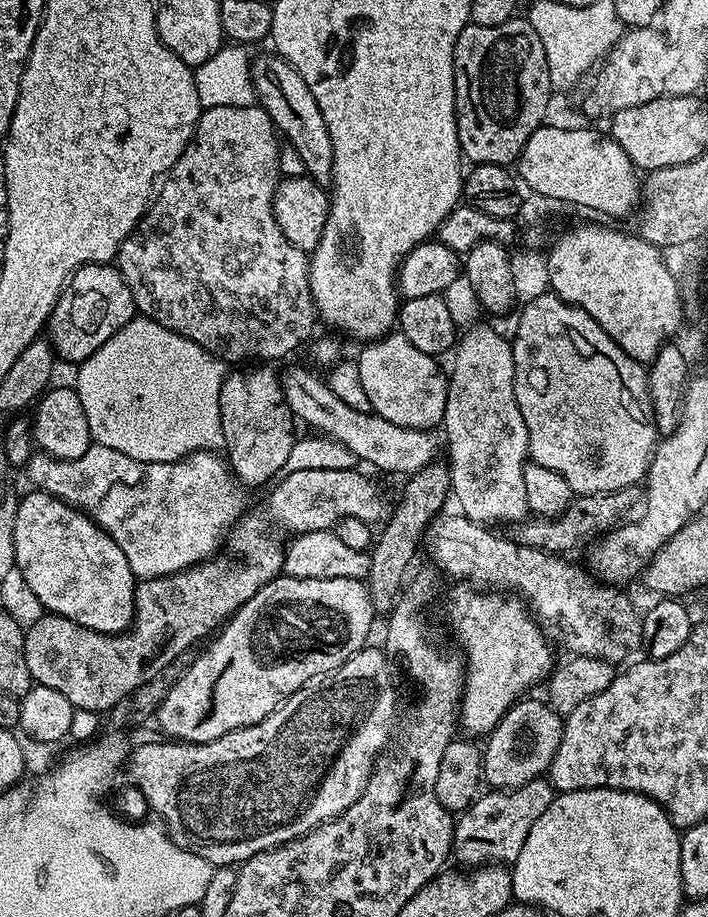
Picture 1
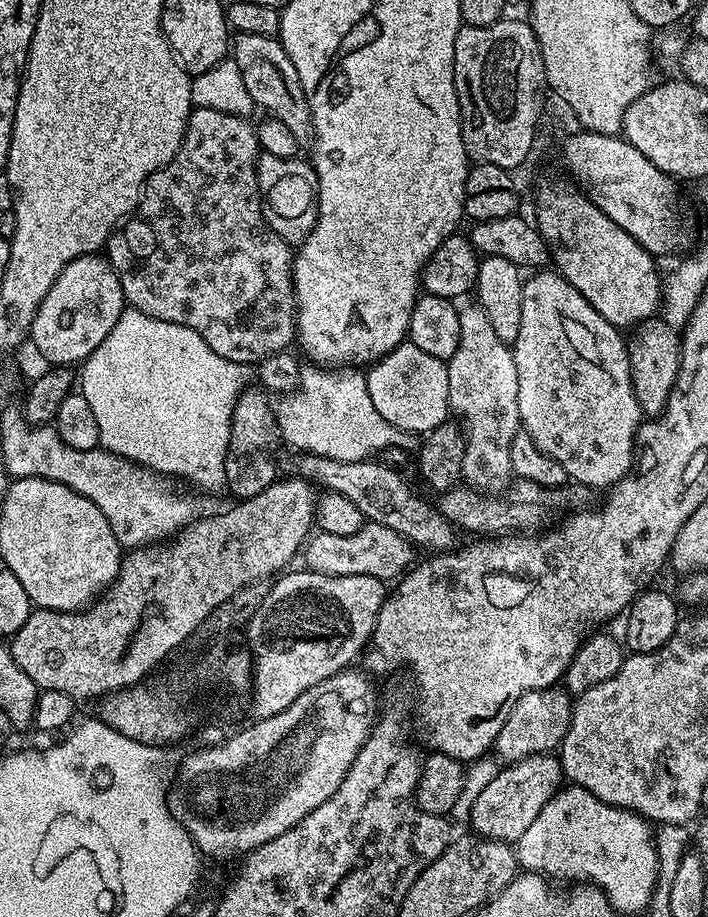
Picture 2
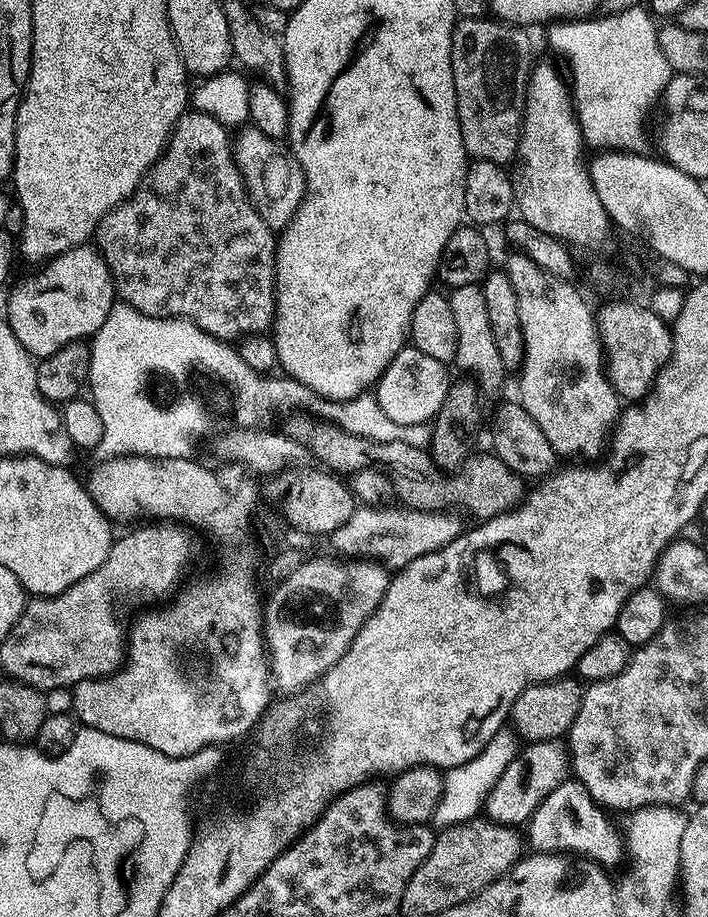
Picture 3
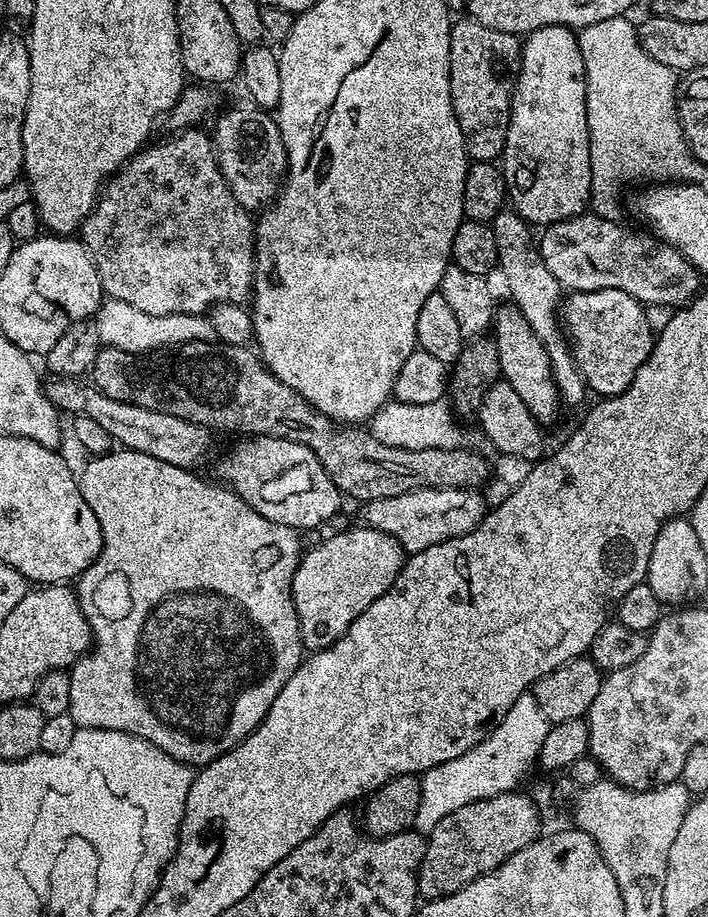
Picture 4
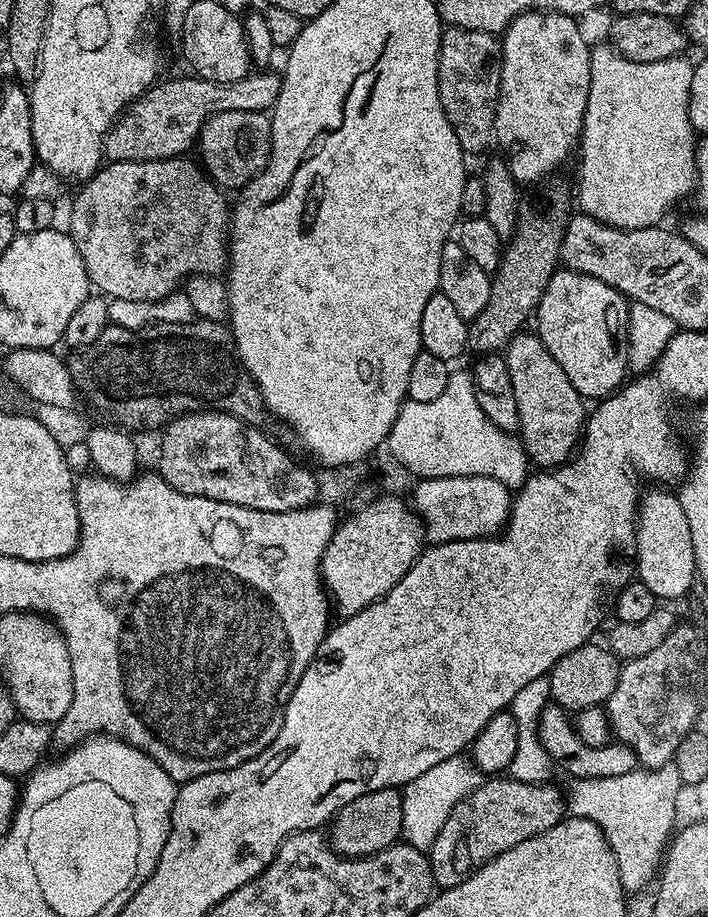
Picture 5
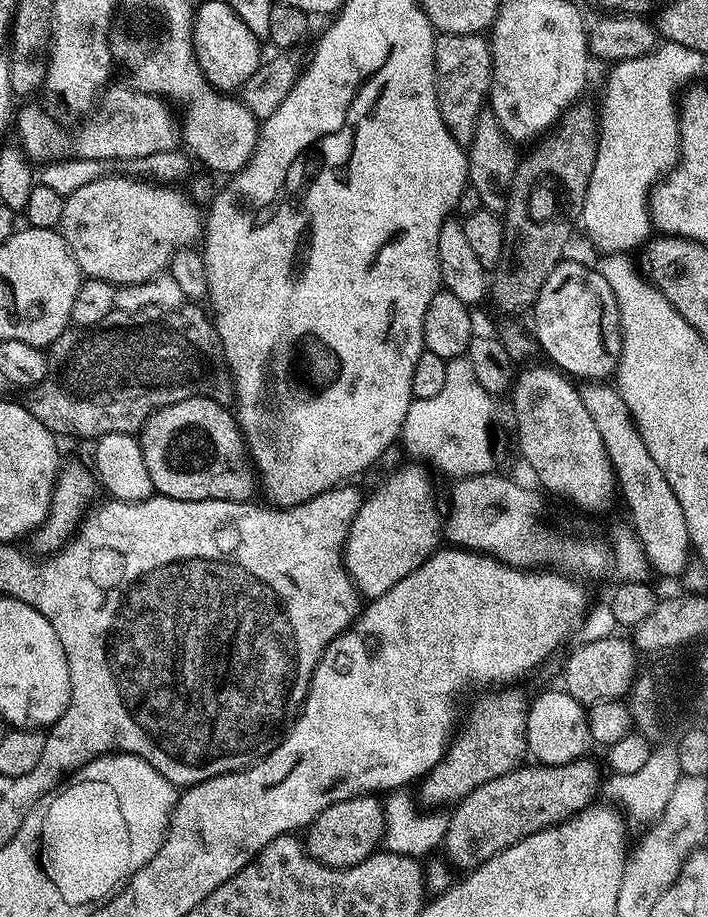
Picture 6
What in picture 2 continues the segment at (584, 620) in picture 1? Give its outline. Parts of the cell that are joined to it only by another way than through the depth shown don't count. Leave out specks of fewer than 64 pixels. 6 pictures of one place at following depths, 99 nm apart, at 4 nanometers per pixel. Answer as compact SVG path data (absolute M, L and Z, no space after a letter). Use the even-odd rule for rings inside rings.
M308 454L300 458L300 461L296 464L296 468L300 471L297 473L313 485L350 498L350 502L354 502L354 506L358 506L358 510L362 510L365 521L381 524L390 530L402 533L417 549L432 548L428 550L436 554L444 554L449 550L455 549L458 544L458 541L456 541L456 535L458 535L457 529L442 515L439 507L432 505L431 508L422 497L415 496L412 493L411 486L390 465L379 464L376 460L379 459L369 458L367 460L359 460L358 462L338 462L334 458Z

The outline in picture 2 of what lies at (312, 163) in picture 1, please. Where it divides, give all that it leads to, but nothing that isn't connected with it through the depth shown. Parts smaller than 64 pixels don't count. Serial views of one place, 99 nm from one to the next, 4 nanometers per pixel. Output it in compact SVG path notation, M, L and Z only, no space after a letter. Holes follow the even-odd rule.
M239 34L230 48L231 59L235 60L238 70L242 70L242 83L250 93L253 105L257 109L265 108L267 115L282 122L290 134L301 146L313 139L312 111L308 105L306 94L302 90L302 82L298 78L298 70L294 70L294 62L286 54L275 36L259 36L258 34Z

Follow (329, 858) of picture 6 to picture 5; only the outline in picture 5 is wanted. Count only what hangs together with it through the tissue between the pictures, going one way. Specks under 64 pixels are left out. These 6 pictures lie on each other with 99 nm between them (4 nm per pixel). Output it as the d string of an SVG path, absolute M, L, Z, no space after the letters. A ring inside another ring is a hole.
M396 786L374 788L362 793L361 796L354 796L348 804L342 804L337 807L331 817L331 824L332 829L327 829L326 839L332 845L332 849L340 856L359 858L362 856L373 856L375 852L386 850L401 839L404 831L404 797L401 789Z

